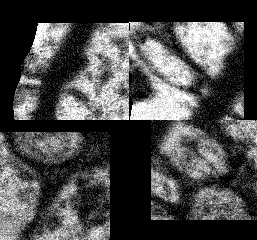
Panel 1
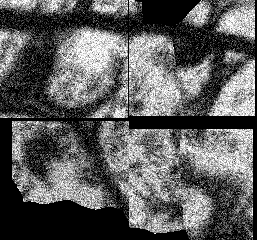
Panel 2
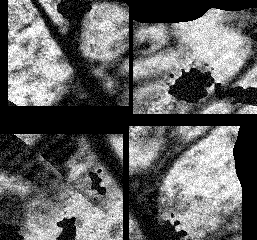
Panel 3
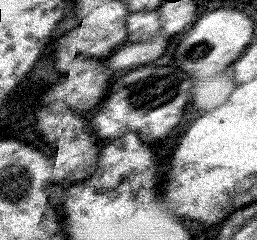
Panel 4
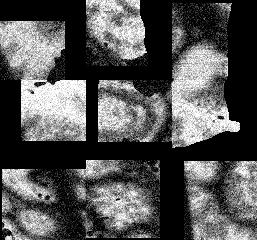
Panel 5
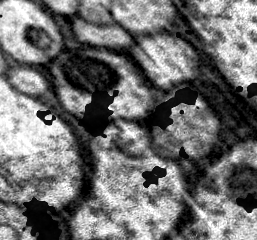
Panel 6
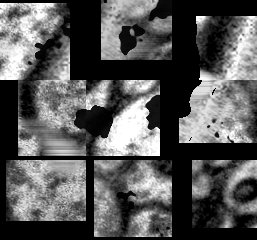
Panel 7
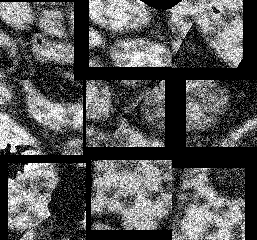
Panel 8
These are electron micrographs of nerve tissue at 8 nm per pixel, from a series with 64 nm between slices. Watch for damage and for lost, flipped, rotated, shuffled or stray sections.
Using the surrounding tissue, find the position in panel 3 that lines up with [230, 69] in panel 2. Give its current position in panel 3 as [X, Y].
[182, 147]

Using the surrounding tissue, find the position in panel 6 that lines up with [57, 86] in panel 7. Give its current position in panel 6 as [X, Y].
[55, 164]

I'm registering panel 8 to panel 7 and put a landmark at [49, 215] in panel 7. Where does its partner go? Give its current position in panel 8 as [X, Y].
[142, 203]

